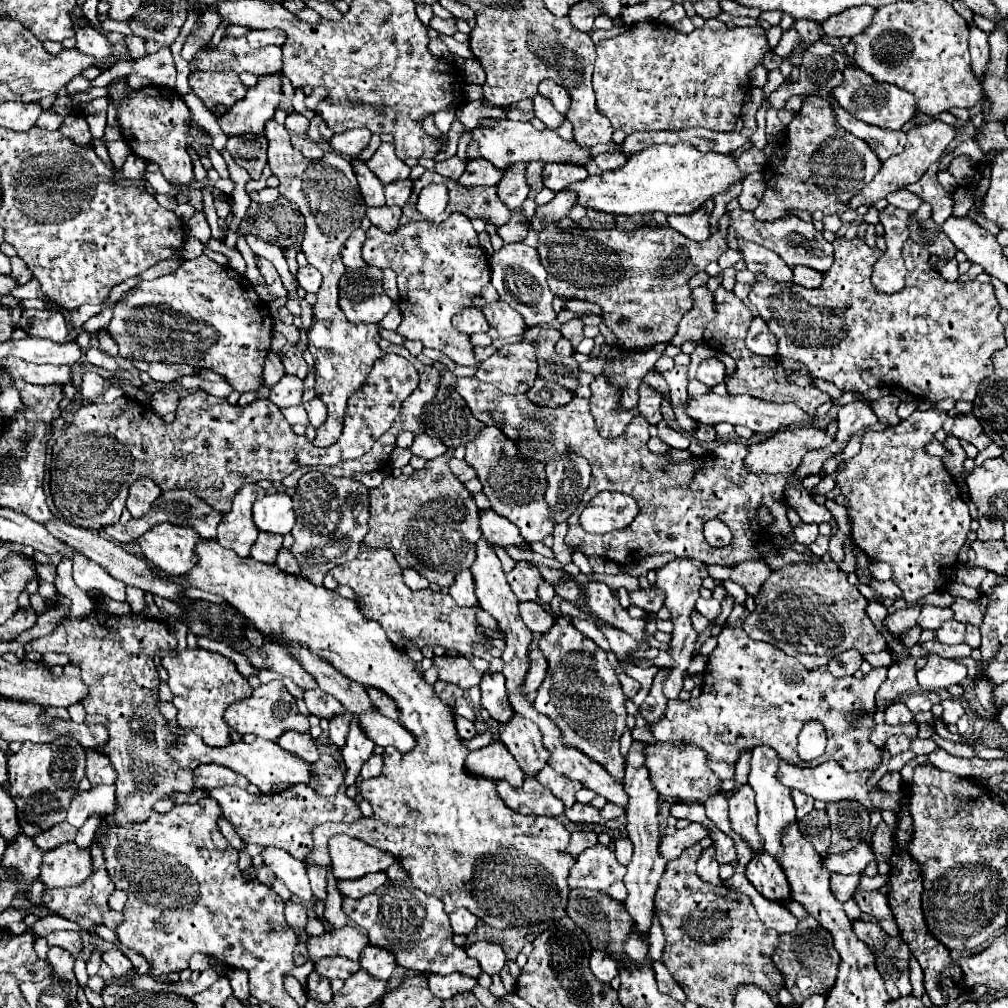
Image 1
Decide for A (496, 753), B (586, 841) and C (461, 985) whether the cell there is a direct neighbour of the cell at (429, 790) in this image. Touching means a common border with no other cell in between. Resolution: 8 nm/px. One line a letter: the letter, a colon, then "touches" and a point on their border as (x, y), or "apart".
A: touches (473, 773)
B: touches (566, 848)
C: apart

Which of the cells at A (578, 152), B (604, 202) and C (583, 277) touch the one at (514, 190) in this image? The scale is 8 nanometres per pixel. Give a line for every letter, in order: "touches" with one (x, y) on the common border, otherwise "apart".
A: touches (516, 165)
B: apart
C: apart

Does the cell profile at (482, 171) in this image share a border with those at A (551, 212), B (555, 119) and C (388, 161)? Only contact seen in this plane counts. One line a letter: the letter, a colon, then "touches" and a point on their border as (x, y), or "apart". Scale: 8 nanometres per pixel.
A: apart
B: apart
C: apart

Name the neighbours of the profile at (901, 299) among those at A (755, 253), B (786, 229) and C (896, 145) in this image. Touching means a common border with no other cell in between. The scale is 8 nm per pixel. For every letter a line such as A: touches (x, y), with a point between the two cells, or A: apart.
A: touches (773, 279)
B: touches (833, 258)
C: apart

